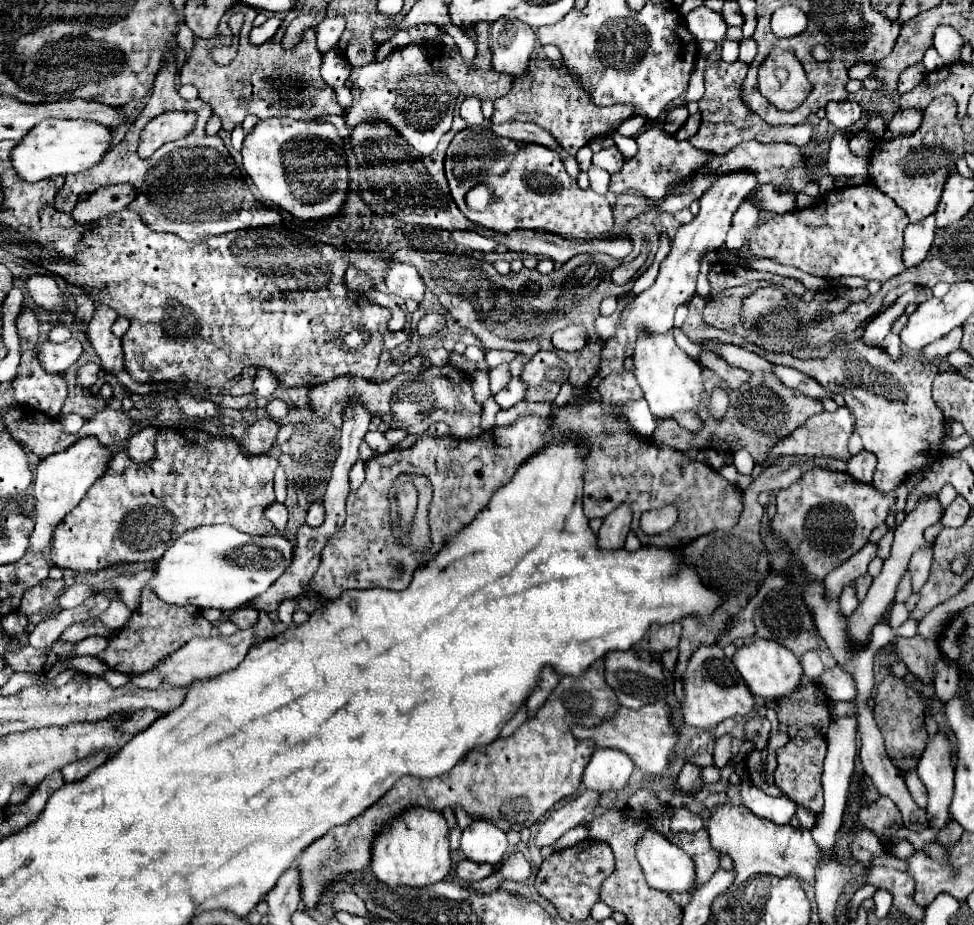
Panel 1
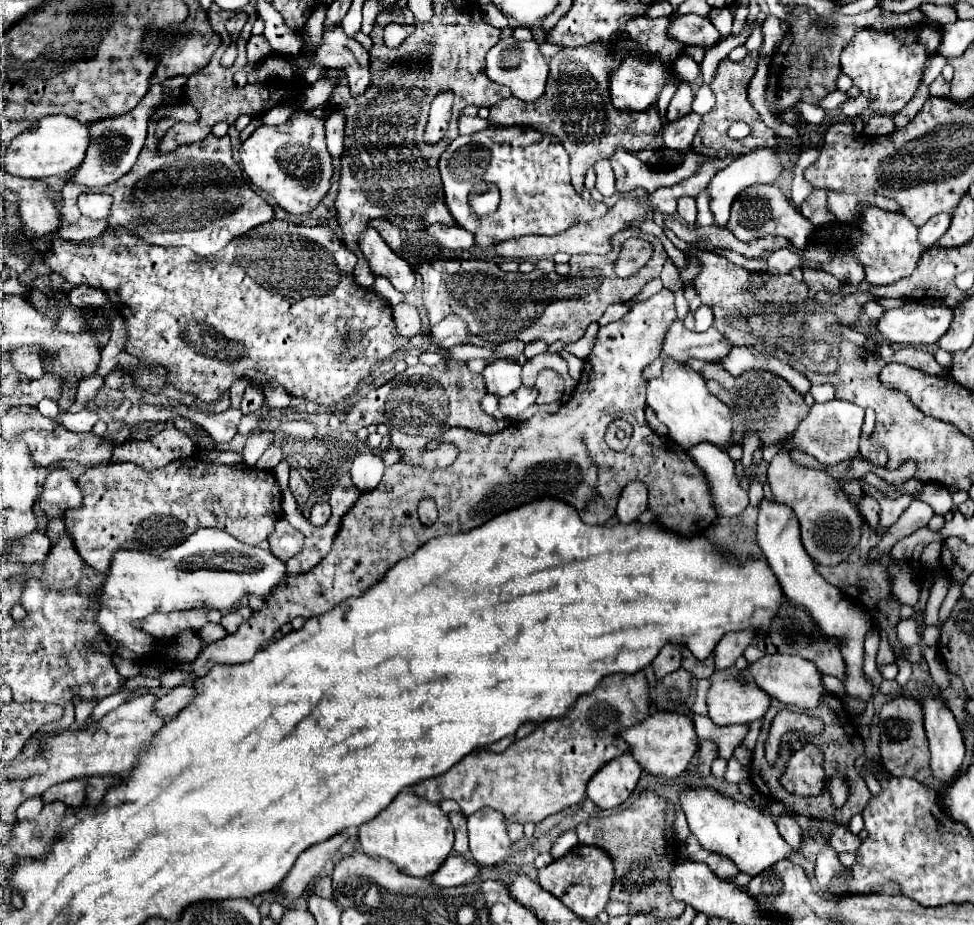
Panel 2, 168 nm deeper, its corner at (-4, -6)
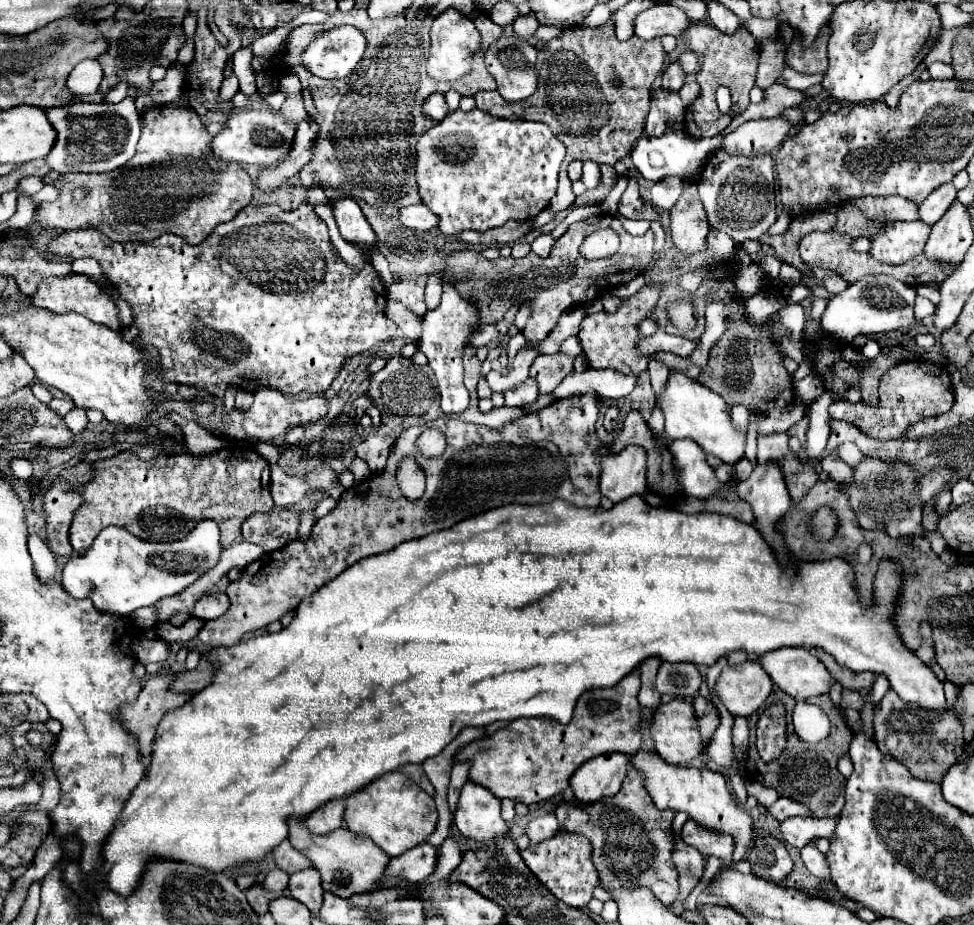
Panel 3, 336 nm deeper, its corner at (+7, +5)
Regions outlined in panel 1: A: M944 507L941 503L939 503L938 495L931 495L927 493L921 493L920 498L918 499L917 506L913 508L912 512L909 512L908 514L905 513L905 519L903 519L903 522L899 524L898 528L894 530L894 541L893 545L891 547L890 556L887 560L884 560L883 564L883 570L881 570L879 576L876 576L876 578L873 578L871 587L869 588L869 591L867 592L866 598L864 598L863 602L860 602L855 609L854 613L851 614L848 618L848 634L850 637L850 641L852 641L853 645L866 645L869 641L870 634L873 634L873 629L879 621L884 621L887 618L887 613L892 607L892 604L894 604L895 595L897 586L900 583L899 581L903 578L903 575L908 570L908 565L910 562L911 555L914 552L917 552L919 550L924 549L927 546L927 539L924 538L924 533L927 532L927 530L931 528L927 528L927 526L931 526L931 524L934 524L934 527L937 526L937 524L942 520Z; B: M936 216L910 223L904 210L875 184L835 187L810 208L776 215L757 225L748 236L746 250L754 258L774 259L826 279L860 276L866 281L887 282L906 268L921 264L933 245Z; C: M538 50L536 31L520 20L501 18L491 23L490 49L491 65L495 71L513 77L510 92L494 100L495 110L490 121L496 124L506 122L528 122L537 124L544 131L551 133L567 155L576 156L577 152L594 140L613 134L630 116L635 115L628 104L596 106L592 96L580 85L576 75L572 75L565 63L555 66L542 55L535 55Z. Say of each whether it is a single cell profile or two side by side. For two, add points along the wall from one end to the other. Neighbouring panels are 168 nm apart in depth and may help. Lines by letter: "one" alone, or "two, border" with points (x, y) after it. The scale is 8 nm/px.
A: one
B: two, border (910, 223), (903, 231), (903, 247), (901, 252), (902, 261), (906, 267)
C: two, border (535, 55), (529, 60), (527, 74), (514, 79)

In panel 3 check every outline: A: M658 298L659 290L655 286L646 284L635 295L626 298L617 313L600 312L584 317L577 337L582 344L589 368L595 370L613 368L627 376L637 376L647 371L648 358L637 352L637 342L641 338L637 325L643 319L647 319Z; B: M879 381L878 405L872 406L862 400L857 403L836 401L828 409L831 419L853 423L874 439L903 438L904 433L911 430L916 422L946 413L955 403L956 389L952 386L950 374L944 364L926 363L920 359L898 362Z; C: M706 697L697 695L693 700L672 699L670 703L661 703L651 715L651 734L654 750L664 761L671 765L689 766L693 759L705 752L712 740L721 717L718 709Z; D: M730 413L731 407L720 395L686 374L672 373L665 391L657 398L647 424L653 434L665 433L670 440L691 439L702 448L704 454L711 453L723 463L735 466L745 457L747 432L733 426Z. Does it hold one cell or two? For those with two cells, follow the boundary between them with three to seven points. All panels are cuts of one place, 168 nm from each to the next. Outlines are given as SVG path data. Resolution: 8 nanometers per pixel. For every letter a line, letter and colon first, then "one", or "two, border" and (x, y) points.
A: one
B: one
C: two, border (693, 700), (698, 730), (708, 740)
D: two, border (658, 403), (664, 415), (664, 432)

